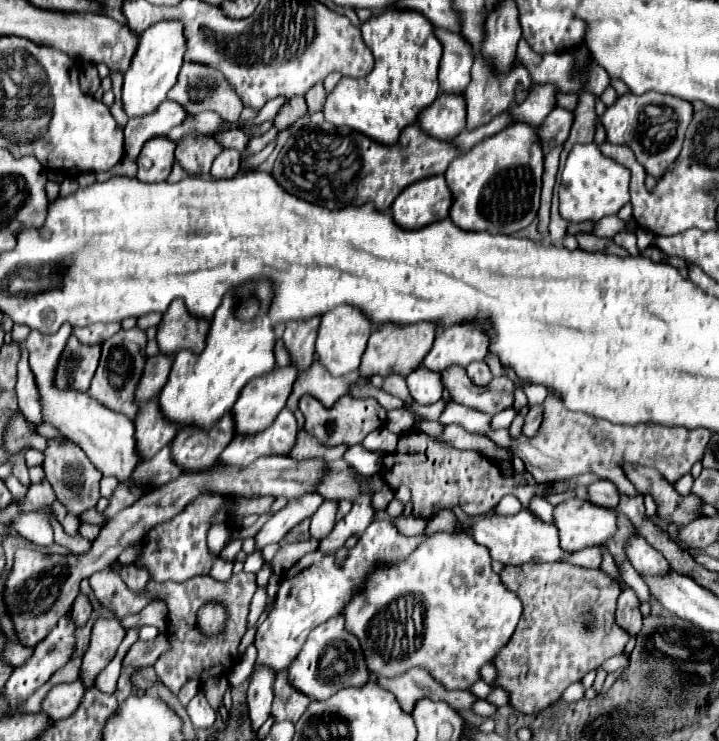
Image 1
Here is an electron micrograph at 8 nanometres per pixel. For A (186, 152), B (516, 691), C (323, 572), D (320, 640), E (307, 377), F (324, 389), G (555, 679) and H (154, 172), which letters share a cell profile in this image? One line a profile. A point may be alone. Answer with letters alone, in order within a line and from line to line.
A
B G
C
D
E F
H

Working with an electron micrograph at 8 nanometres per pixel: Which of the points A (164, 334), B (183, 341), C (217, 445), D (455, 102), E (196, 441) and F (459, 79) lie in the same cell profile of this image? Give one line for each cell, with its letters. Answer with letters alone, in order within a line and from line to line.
A B
C E
D
F

